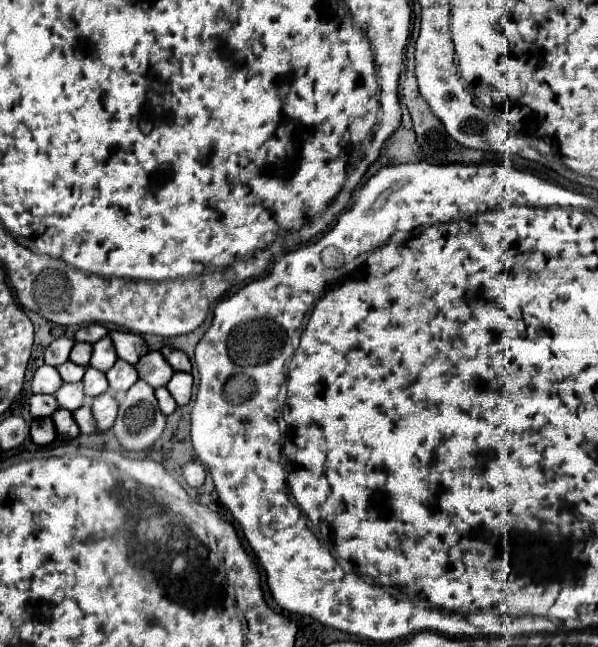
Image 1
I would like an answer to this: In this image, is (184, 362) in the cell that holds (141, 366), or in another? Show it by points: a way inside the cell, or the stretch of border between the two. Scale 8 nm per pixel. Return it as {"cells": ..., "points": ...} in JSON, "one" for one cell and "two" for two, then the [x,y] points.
{"cells":"two","points":[[160,350],[160,353],[162,353],[162,355],[165,357],[165,360],[168,361],[168,363],[172,366],[172,369],[174,369],[175,372]]}

